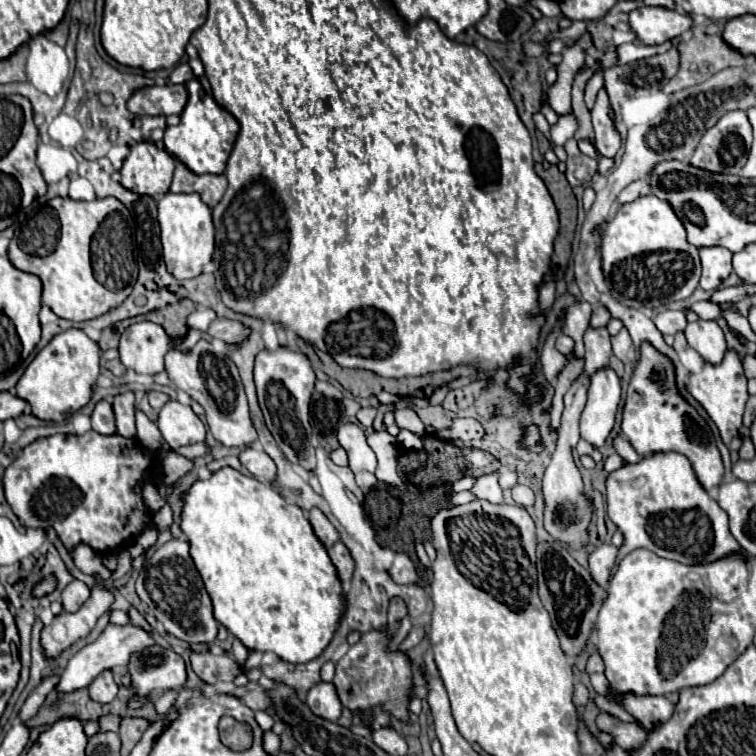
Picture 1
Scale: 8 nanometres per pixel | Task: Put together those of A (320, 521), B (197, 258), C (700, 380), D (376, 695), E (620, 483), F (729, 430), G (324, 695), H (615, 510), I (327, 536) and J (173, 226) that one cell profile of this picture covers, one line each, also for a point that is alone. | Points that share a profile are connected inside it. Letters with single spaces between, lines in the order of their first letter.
A I
B J
C F
D
E H
G

